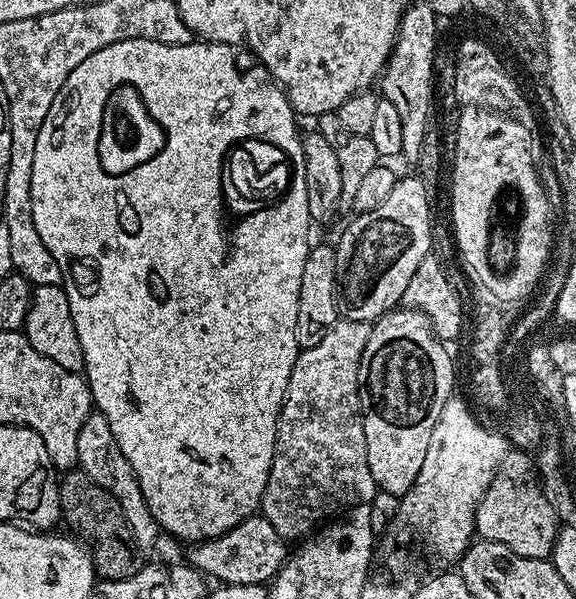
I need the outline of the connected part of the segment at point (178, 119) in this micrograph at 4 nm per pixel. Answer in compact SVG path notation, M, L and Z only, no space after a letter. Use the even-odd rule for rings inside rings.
M129 38L129 39L128 39L128 40L120 40L120 41L119 41L119 42L117 42L117 43L116 43L116 44L108 44L108 48L100 48L100 52L92 52L92 56L88 56L88 60L84 60L84 64L79 64L79 65L78 65L78 67L77 67L77 68L76 68L76 69L75 69L75 70L73 70L73 71L72 71L72 72L71 72L71 74L70 74L70 75L69 75L69 76L68 76L68 80L64 80L64 88L63 88L63 89L62 89L62 93L60 93L60 94L58 94L58 95L57 95L57 96L56 96L56 100L55 100L55 101L54 101L54 103L53 103L53 104L52 104L52 108L51 108L51 109L50 109L50 111L49 111L49 112L48 112L48 116L47 116L47 117L46 117L46 119L45 119L45 120L44 120L44 124L43 124L43 125L42 125L42 127L41 127L41 128L40 128L40 132L39 132L39 133L38 133L38 135L37 135L37 136L36 136L36 153L35 153L35 156L34 156L34 158L33 158L33 160L32 160L32 221L33 221L33 222L34 222L34 223L35 223L35 224L36 224L36 233L37 233L37 234L39 234L39 235L40 235L40 240L44 240L44 245L46 245L46 246L47 246L47 247L48 247L48 252L52 252L52 256L56 256L56 264L60 264L60 272L61 272L61 273L62 273L62 285L61 285L61 287L62 287L62 289L63 289L63 290L65 290L65 292L66 292L66 295L67 295L67 296L68 296L68 304L69 304L69 305L70 305L70 311L71 311L71 312L72 312L72 316L73 316L73 317L74 317L74 323L75 323L75 324L76 324L76 336L80 336L80 348L81 348L81 349L82 349L82 351L83 351L83 352L84 352L84 364L85 364L85 365L86 365L86 369L85 369L85 371L84 371L84 377L85 377L85 379L86 379L86 381L87 381L87 382L89 382L89 384L90 384L90 396L91 396L91 399L92 399L92 402L93 402L93 405L94 405L94 406L95 406L95 407L96 407L96 410L97 410L97 413L100 413L100 414L102 414L102 415L103 415L103 416L104 416L104 420L108 420L108 424L109 424L109 425L110 425L110 427L111 427L111 428L112 428L112 436L116 436L116 444L120 444L120 452L124 452L124 460L128 460L128 464L132 464L132 472L136 472L136 480L137 480L137 481L138 481L138 483L139 483L139 484L140 484L140 492L144 492L144 500L145 500L145 501L146 501L146 503L147 503L147 504L148 504L148 508L149 508L149 509L150 509L150 511L151 511L151 512L152 512L152 516L153 516L153 517L154 517L154 518L155 518L155 520L157 520L157 522L158 522L158 524L159 524L159 527L161 527L161 529L162 529L162 530L163 530L163 531L165 531L165 533L166 533L166 530L167 530L167 532L168 532L168 533L170 533L170 534L171 534L171 536L172 536L172 537L174 537L174 538L179 538L179 540L180 540L180 541L182 541L182 542L186 542L186 543L185 543L185 544L197 544L197 543L200 543L200 542L206 542L206 541L207 541L207 540L208 540L208 539L209 539L209 538L218 538L218 537L220 537L220 535L221 535L221 534L223 534L223 533L224 533L224 532L228 532L228 531L229 531L229 530L231 530L231 529L232 529L232 528L236 528L236 524L240 524L240 523L241 523L241 522L242 522L242 521L244 521L244 519L245 519L245 518L249 518L249 517L251 517L251 515L253 515L253 514L254 514L254 513L255 513L255 511L257 511L257 510L258 510L258 509L259 509L259 507L261 507L261 505L262 505L262 497L263 497L263 496L264 496L264 488L265 488L265 487L266 487L266 485L267 485L267 484L268 484L268 476L269 476L269 475L270 475L270 469L271 469L271 468L272 468L272 460L273 460L273 459L274 459L274 445L275 445L275 444L276 444L276 440L277 440L277 439L278 439L278 417L279 417L279 416L280 416L280 412L281 412L281 411L282 411L282 399L283 399L283 398L285 398L285 396L286 396L286 389L287 389L287 388L288 388L288 380L289 380L289 379L290 379L290 376L289 376L289 375L290 375L290 373L291 373L291 372L292 372L292 368L293 368L293 367L294 367L294 365L295 365L295 364L296 364L296 360L297 360L297 359L298 359L298 356L299 356L299 353L300 353L300 351L299 351L299 349L298 349L298 341L297 341L297 340L296 340L296 308L297 308L297 307L298 307L298 301L299 301L299 300L300 300L300 275L302 275L302 274L303 274L303 273L304 273L304 260L308 260L308 252L309 252L309 251L310 251L310 247L311 247L311 245L312 245L312 239L310 239L310 229L312 229L312 223L311 223L311 220L310 220L310 213L309 213L309 212L308 212L308 188L307 188L307 187L306 187L306 173L305 173L305 172L304 172L304 148L303 148L303 147L302 147L302 139L303 139L303 135L302 135L302 134L301 134L301 133L299 133L299 134L298 134L298 126L297 126L297 124L296 124L296 123L294 123L294 121L296 121L296 115L295 115L295 113L294 113L294 109L292 109L292 108L291 108L291 106L290 106L290 101L288 101L288 99L287 99L287 98L286 98L286 94L285 94L285 92L283 92L283 90L282 90L282 88L281 88L281 86L279 86L279 85L278 85L278 83L277 83L277 82L275 82L275 80L274 80L274 78L273 78L273 76L271 76L271 74L270 74L270 73L268 73L268 72L267 72L267 71L266 71L266 69L264 69L264 68L263 68L263 67L262 67L262 65L260 65L260 64L254 64L254 67L252 67L252 68L251 68L251 70L246 70L246 71L244 71L244 72L243 72L243 74L241 74L241 72L240 72L240 71L238 71L238 62L237 62L237 60L236 60L236 59L234 59L234 54L236 54L236 50L235 50L235 47L233 47L233 46L226 46L226 45L224 45L224 44L223 44L223 42L207 42L207 41L205 41L205 40L195 40L195 41L192 41L192 42L189 42L189 43L188 43L188 44L180 44L180 45L179 45L179 46L169 46L169 45L168 45L168 44L160 44L160 43L159 43L159 42L157 42L157 41L156 41L156 40L148 40L148 39L147 39L147 38ZM234 205L238 205L238 206L251 206L251 210L250 210L250 211L248 211L248 212L247 212L247 214L242 214L242 215L238 215L238 210L237 210L237 208L236 208L236 207L234 207Z

